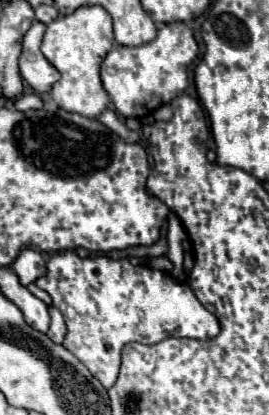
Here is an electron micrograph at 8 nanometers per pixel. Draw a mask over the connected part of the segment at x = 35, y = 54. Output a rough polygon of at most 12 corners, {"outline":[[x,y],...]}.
{"outline":[[33,21],[19,57],[21,77],[47,93],[61,77],[43,57],[45,25]]}

